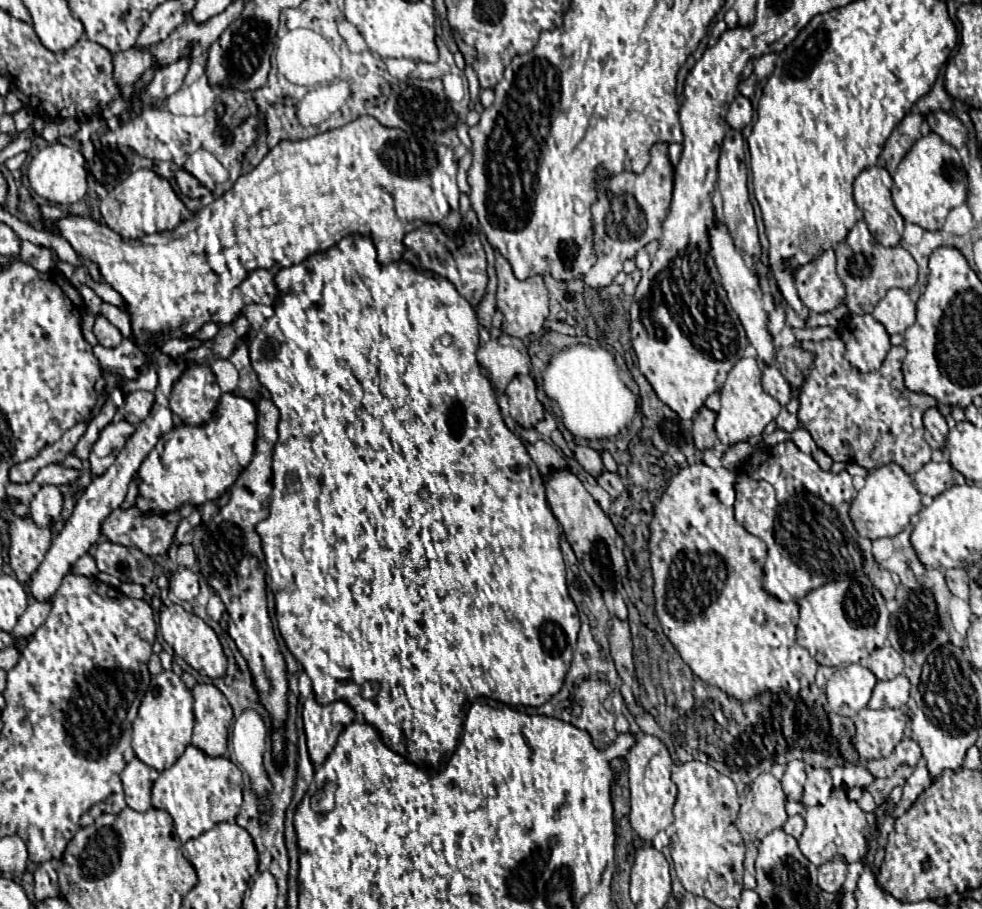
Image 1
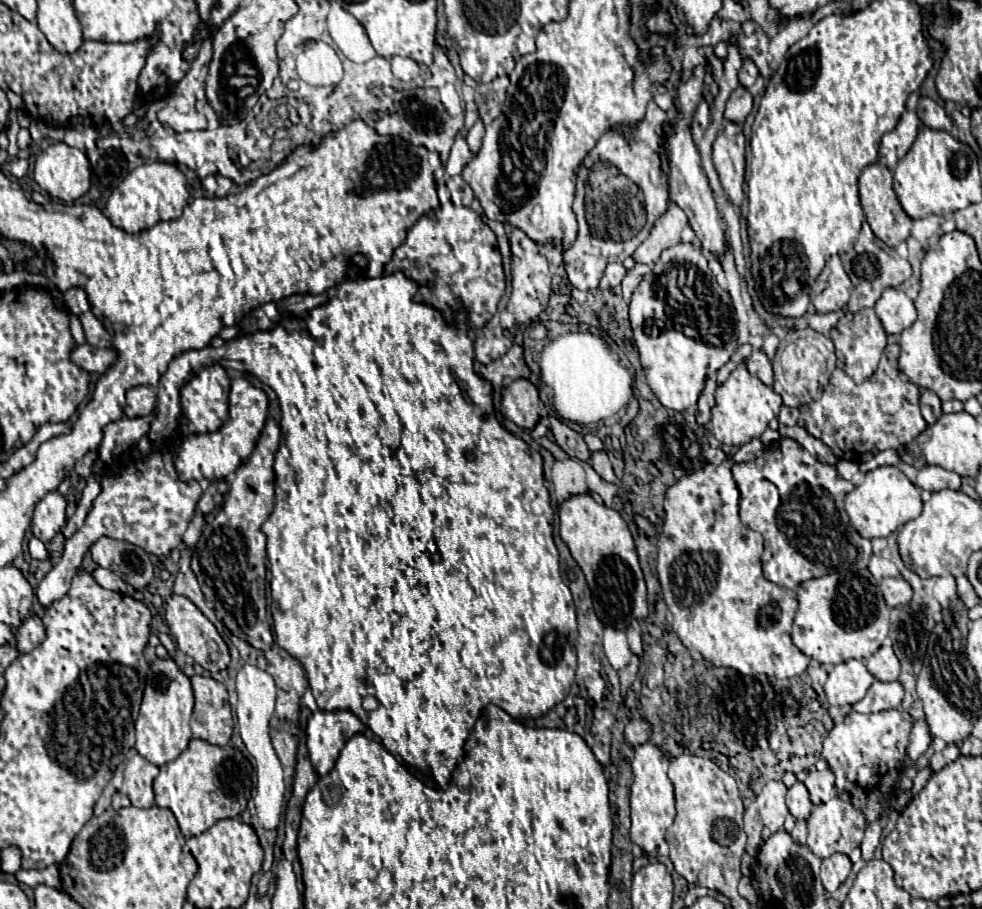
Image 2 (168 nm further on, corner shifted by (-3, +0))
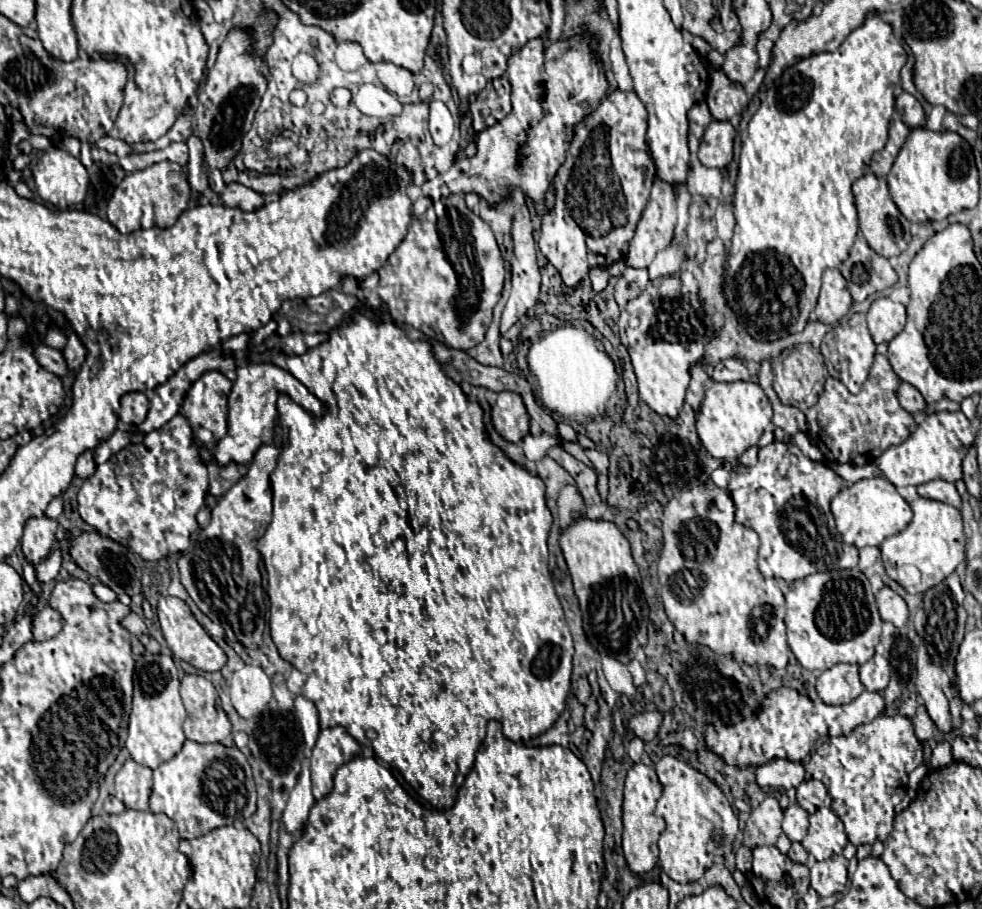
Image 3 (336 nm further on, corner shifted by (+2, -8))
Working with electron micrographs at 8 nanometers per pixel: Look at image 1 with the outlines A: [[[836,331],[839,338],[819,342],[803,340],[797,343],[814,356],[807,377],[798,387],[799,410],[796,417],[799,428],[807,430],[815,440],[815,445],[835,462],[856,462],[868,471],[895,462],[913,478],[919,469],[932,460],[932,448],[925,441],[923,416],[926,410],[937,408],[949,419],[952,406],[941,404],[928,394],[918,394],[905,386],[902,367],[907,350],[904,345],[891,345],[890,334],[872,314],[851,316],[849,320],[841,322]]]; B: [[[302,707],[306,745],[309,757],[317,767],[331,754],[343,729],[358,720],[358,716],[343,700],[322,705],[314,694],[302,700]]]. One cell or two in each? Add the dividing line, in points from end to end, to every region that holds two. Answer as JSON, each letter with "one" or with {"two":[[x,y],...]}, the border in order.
{"A":{"two":[[840,337],[845,347],[844,356],[851,364],[862,371],[877,369],[892,346]]},"B":"one"}

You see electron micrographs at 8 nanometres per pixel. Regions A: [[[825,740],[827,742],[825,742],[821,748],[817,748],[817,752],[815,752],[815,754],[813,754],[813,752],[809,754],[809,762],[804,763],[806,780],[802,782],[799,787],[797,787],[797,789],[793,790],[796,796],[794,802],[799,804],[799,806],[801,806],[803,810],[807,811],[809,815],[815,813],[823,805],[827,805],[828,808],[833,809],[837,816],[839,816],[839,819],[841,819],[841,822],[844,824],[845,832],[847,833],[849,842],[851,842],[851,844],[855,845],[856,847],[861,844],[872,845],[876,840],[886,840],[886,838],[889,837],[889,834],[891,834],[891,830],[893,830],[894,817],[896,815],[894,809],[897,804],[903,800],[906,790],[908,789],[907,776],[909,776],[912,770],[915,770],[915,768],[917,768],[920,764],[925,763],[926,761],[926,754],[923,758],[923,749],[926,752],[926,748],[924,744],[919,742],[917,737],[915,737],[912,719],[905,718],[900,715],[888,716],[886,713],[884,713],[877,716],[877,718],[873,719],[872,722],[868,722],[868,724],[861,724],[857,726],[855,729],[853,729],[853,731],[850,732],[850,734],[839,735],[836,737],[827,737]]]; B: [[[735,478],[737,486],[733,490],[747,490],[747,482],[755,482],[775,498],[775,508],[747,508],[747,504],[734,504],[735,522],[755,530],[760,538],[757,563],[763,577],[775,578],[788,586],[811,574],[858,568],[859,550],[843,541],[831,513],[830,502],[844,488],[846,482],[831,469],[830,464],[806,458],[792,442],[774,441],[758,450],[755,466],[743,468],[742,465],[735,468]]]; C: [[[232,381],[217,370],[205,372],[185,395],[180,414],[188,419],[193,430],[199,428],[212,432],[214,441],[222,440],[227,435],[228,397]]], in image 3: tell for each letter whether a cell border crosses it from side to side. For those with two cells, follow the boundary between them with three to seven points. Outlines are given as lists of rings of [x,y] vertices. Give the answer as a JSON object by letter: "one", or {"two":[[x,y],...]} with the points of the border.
{"A":{"two":[[806,779],[818,779],[825,786],[826,796],[823,802],[825,804]]},"B":"one","C":"one"}

